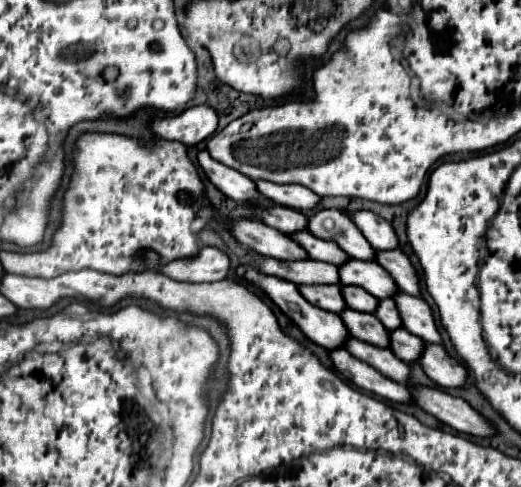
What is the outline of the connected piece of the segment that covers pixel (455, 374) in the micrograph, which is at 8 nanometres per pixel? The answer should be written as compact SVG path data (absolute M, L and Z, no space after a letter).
M424 344L418 364L442 388L458 388L466 382L466 368L452 360L440 344Z

